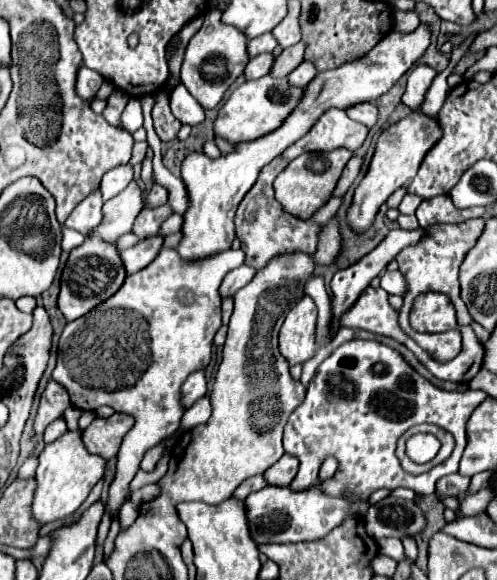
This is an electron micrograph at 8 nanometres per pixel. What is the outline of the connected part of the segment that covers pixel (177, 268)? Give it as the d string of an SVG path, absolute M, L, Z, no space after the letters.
M164 248L162 256L156 256L156 260L148 264L146 272L130 274L120 292L116 292L110 300L102 302L80 320L66 324L60 336L58 362L52 372L52 380L58 380L60 386L66 388L70 402L80 410L96 410L106 404L116 412L134 416L136 420L134 428L126 434L124 444L120 446L116 476L110 484L106 508L110 508L112 514L116 514L124 504L128 496L128 484L138 472L146 450L160 444L160 440L180 436L180 420L186 412L180 400L180 386L184 384L188 374L208 366L214 334L222 326L218 288L224 276L242 264L242 250L218 252L216 256L208 256L208 260L180 260L176 248Z

